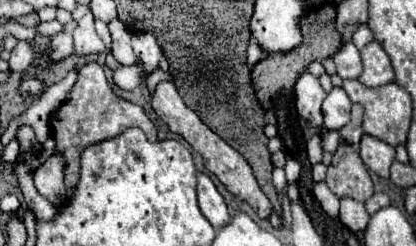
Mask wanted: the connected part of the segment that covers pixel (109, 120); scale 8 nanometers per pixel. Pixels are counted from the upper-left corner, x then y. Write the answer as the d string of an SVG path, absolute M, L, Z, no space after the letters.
M91 62L91 64L85 64L77 74L79 74L79 78L77 78L73 90L69 92L67 102L61 104L59 110L51 118L51 130L53 130L55 142L57 142L55 150L65 154L65 158L67 158L67 168L65 168L67 202L73 198L73 192L75 192L75 186L77 186L77 180L79 180L79 168L81 168L79 158L89 144L113 138L113 136L117 136L123 130L133 128L133 126L139 126L141 130L145 130L145 134L151 142L157 140L157 128L147 118L143 108L113 94L111 86L105 78L103 66L99 66L97 62Z

